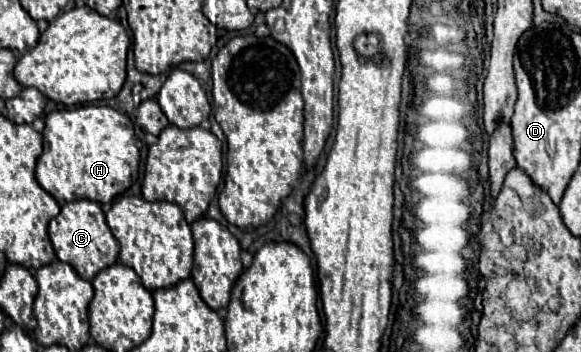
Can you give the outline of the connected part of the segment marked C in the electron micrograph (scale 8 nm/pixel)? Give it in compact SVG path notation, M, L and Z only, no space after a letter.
M77 199L65 203L61 207L61 213L49 221L49 237L57 257L69 263L87 281L91 281L101 269L113 265L119 257L119 243L107 227L101 205L89 199Z

